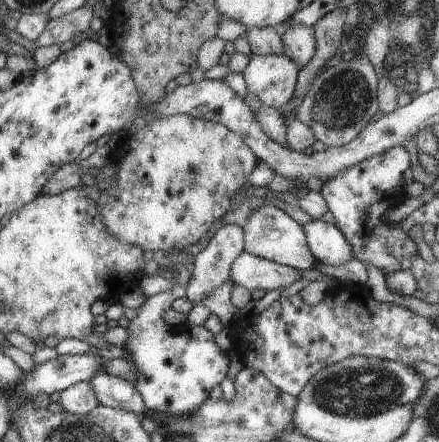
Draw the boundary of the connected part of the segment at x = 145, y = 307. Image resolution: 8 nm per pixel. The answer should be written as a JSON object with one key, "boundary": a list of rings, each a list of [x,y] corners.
{"boundary":[[[175,285],[167,291],[149,296],[138,307],[137,315],[128,321],[128,340],[124,345],[127,355],[124,357],[138,369],[139,377],[132,382],[133,387],[138,391],[146,410],[156,414],[165,414],[170,418],[180,418],[194,414],[202,403],[209,397],[211,389],[219,385],[227,375],[229,361],[226,355],[216,347],[213,336],[206,331],[183,331],[173,330],[167,326],[161,318],[163,311],[166,311],[177,298],[184,298],[186,286]]]}

